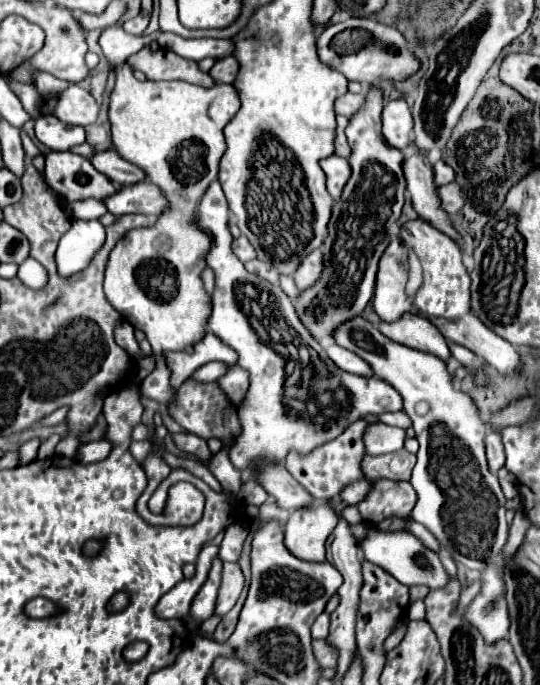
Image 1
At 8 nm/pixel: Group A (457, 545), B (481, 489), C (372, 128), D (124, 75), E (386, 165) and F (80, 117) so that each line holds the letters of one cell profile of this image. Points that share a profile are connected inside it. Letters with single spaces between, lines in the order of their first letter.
A B
C E
D
F

